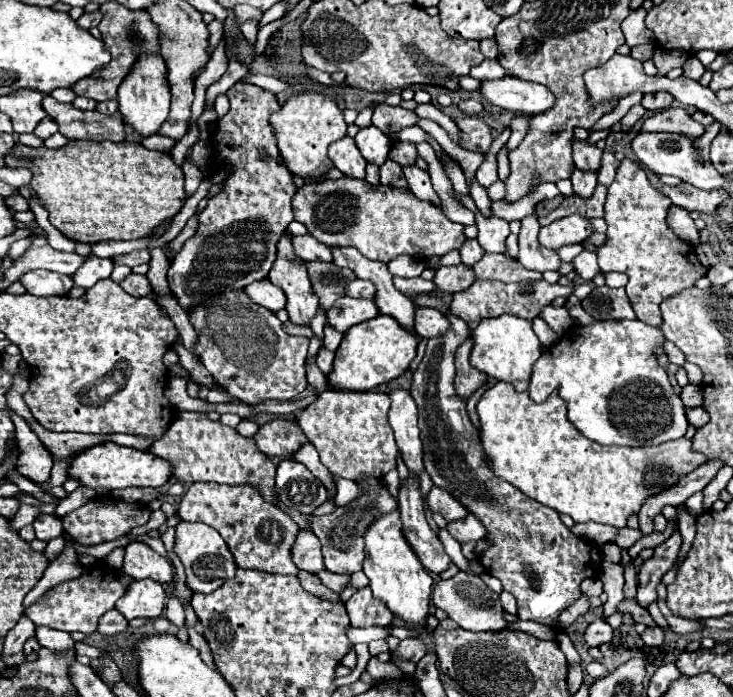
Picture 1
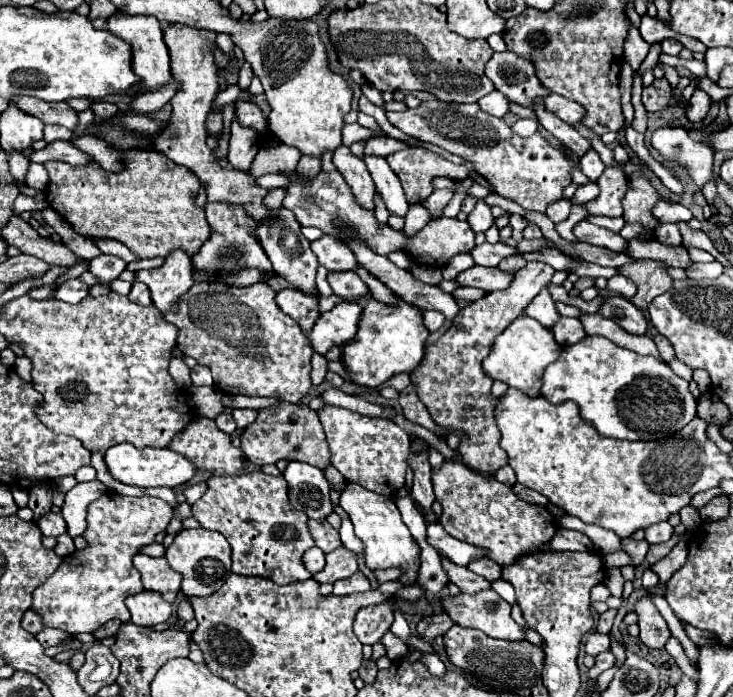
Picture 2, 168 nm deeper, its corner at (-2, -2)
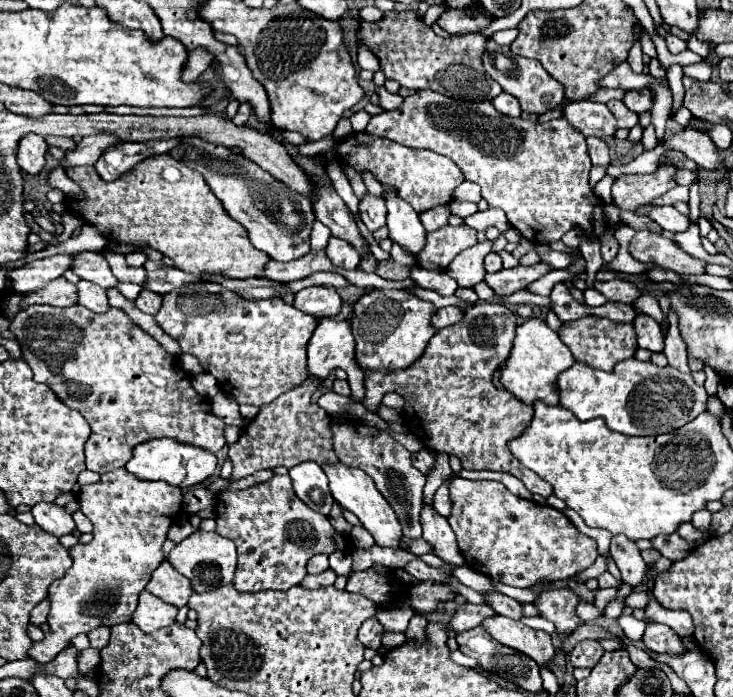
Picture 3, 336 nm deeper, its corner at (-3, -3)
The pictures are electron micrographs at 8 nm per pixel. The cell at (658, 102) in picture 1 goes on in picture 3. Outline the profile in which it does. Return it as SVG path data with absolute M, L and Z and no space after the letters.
M644 87L644 89L634 89L634 91L628 91L622 101L624 101L624 105L626 105L630 111L634 111L634 113L640 115L640 113L652 109L654 93L652 93L648 87Z

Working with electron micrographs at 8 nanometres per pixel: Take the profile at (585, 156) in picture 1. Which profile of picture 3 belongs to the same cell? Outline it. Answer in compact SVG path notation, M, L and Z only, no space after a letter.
M488 39L486 43L486 53L484 53L484 69L486 73L500 83L500 87L514 95L518 101L520 101L520 107L522 111L528 111L528 113L536 113L536 115L542 115L550 109L556 109L560 103L562 103L562 97L564 97L564 91L562 91L562 85L550 77L544 67L536 61L536 59L526 59L526 57L520 57L520 55L514 55L510 51L510 47L506 45L496 45L492 43L492 39Z

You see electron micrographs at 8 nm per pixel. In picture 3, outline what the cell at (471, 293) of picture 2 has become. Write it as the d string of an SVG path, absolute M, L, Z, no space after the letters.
M526 289L517 291L516 293L513 293L509 296L498 296L498 298L500 298L502 301L508 302L516 306L521 304L529 304L538 305L549 309L551 305L551 300L549 297L530 293Z

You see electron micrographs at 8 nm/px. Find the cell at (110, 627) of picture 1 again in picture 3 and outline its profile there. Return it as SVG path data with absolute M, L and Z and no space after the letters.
M96 627L94 631L88 633L88 639L90 639L90 647L94 647L94 649L102 649L102 647L108 645L110 629L108 629L108 627Z

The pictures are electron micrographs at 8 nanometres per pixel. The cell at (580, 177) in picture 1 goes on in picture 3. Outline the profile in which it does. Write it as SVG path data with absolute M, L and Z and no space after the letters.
M588 137L588 155L592 159L594 167L608 167L610 165L610 155L608 155L608 147L602 139L598 137Z

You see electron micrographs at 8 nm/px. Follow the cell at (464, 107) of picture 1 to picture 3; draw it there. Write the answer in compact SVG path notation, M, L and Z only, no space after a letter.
M500 93L498 97L494 97L492 99L492 103L494 103L494 107L496 107L496 111L500 111L502 115L508 115L508 117L520 117L520 103L516 103L516 99L512 99L512 95L508 95L508 93Z

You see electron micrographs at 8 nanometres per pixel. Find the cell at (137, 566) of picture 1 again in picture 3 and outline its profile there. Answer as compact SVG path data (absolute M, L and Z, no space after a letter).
M162 561L158 569L152 573L152 579L148 581L146 589L152 595L158 595L166 603L172 603L176 607L184 607L188 603L188 597L194 593L188 579L174 571L174 567L168 561Z

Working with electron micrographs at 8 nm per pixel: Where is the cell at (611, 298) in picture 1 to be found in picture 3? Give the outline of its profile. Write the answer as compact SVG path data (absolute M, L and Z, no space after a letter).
M644 313L636 315L632 325L638 337L638 347L650 349L650 351L662 351L664 335L660 331L660 325L650 315L644 315Z

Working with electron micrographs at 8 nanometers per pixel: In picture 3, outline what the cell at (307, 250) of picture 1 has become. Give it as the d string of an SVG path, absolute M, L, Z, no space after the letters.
M330 237L326 255L328 255L330 263L340 269L356 269L356 263L360 261L360 255L356 255L354 247L344 243L342 239L336 239L336 237Z

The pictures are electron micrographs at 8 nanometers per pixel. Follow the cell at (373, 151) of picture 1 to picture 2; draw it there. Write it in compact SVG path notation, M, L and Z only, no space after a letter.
M369 156L369 158L363 158L363 160L365 160L365 164L367 164L367 168L369 168L371 176L373 176L377 194L383 198L389 214L405 216L407 210L409 210L409 202L407 202L407 198L403 194L399 178L387 166L387 160L377 158L377 156Z

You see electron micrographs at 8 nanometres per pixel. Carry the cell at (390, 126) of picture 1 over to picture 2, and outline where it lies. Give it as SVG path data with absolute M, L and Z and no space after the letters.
M429 100L421 102L417 108L409 108L403 112L387 112L389 122L399 128L403 134L417 138L427 144L435 144L451 154L457 154L471 162L481 178L485 178L491 186L491 190L507 200L517 202L523 210L529 212L545 212L549 204L557 202L563 198L563 190L571 184L571 162L579 164L579 156L571 152L569 148L553 148L545 136L535 132L533 136L517 136L513 134L511 126L507 126L501 118L495 118L491 114L485 114L479 104L449 104L449 102L439 102L439 100Z

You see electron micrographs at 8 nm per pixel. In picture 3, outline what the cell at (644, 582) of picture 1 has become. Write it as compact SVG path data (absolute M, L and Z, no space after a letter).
M656 623L646 625L642 641L646 649L652 653L684 653L686 651L680 637L666 625L656 625Z

